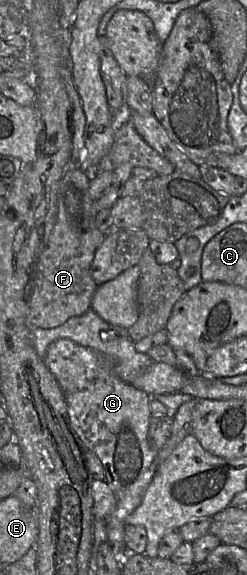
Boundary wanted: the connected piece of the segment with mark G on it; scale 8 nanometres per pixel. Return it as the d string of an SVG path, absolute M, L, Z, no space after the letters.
M67 338L52 342L44 357L44 363L55 377L64 393L70 425L83 447L91 450L101 461L105 470L105 481L116 497L116 507L106 519L107 537L119 553L125 551L126 518L141 504L144 494L158 468L158 452L148 437L151 396L124 382L104 363L92 349L81 346Z

